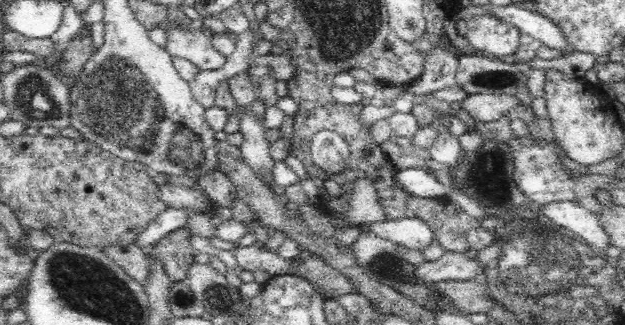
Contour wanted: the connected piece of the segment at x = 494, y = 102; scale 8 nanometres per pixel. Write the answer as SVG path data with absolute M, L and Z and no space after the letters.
M471 94L461 103L476 122L493 122L512 112L519 102L515 94Z

